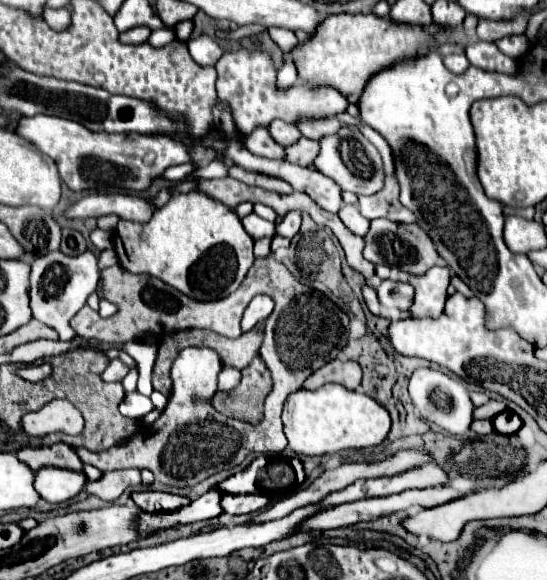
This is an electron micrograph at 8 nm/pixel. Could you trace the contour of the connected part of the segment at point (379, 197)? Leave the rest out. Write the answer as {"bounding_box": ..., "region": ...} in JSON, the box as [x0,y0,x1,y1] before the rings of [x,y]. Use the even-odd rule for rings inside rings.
{"bounding_box":[358,179,416,223],"region":[[[386,179],[386,187],[372,197],[360,197],[358,207],[360,213],[370,221],[386,217],[398,223],[416,223],[414,213],[410,209],[404,209],[398,197],[400,197],[400,187],[396,185],[396,179]]]}

